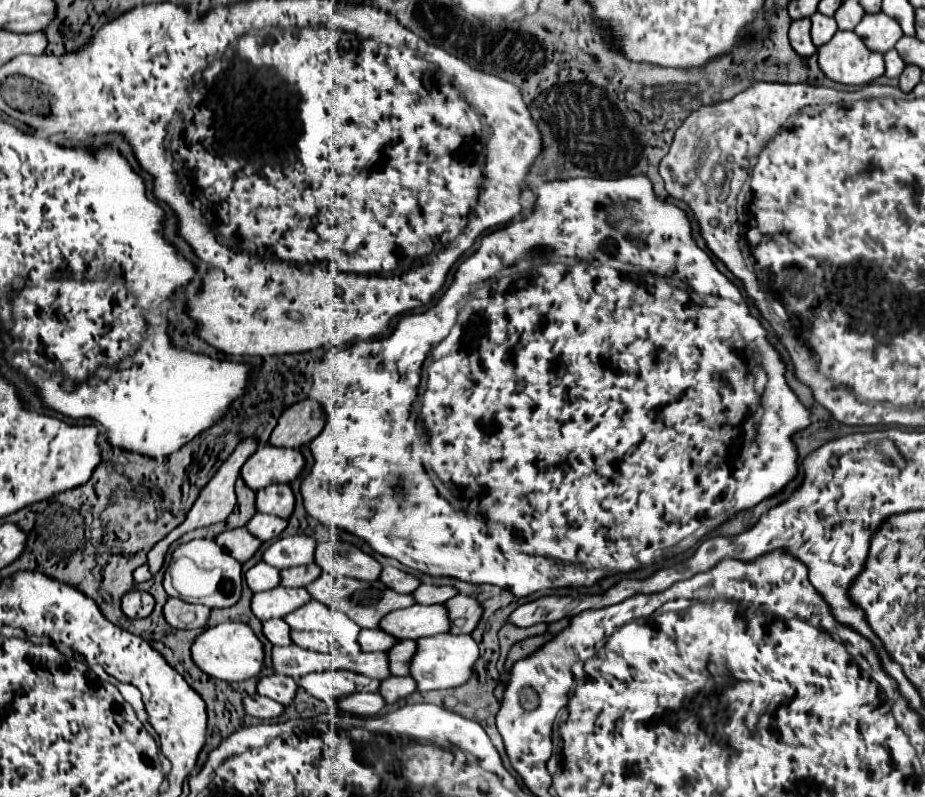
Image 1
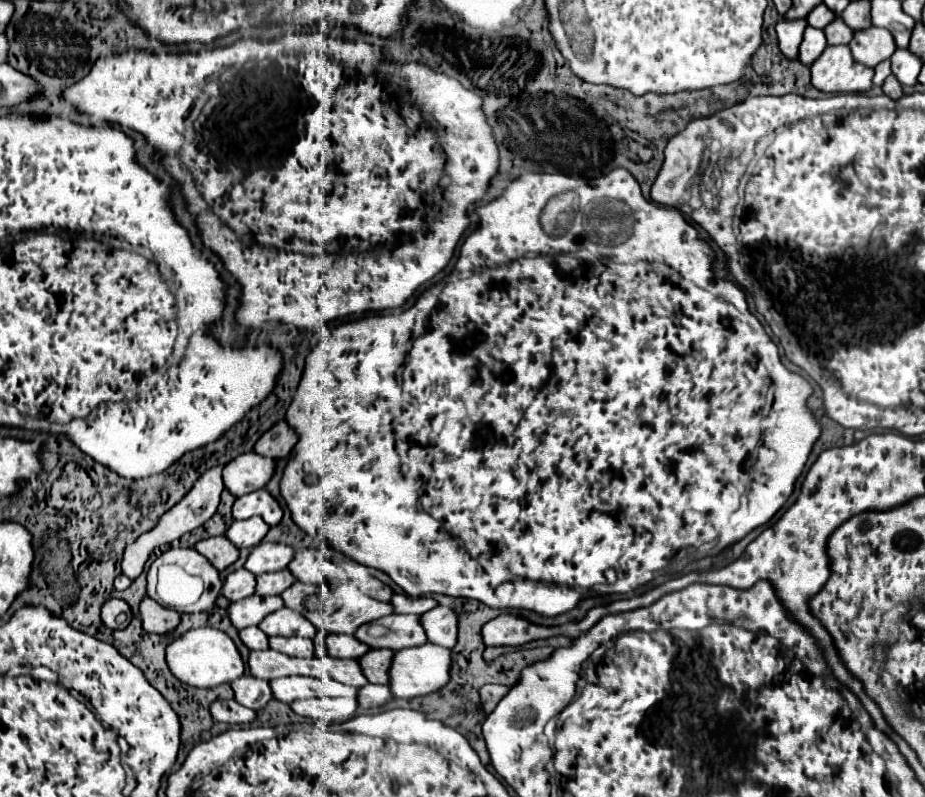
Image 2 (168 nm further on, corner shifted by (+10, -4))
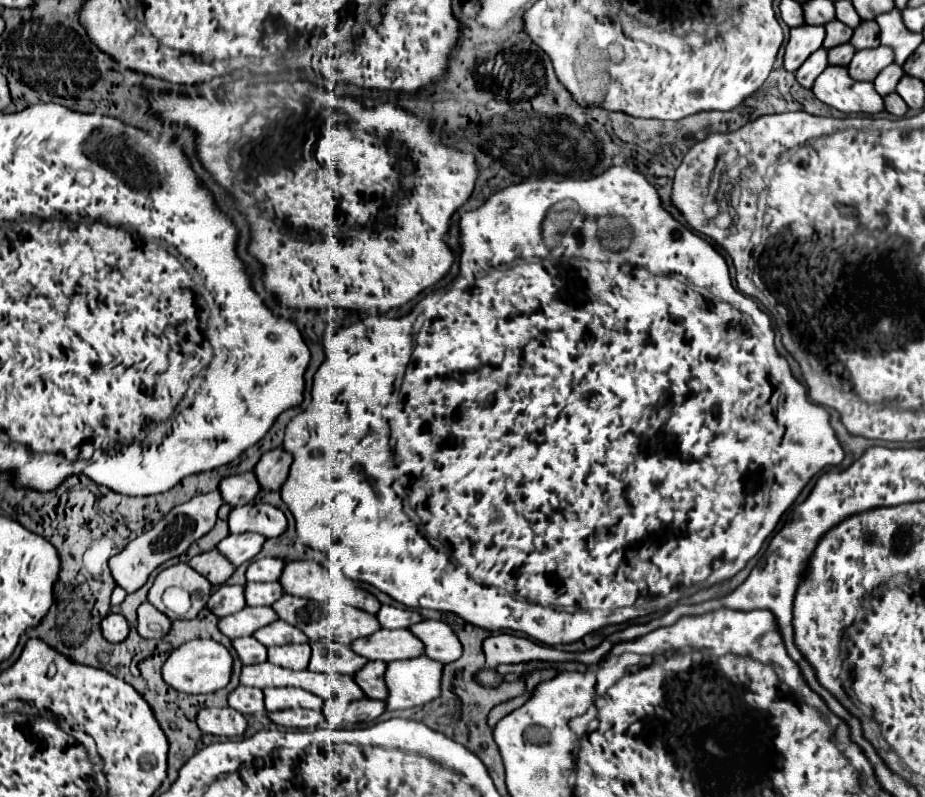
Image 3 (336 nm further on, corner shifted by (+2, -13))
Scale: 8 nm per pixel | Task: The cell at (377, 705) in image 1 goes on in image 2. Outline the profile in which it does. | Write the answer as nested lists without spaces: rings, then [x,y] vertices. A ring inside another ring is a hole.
[[[303,699],[289,703],[291,711],[303,717],[319,719],[323,723],[341,723],[351,719],[357,711],[355,699]]]

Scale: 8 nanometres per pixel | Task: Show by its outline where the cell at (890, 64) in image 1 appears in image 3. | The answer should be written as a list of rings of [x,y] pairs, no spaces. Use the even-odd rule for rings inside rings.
[[[891,64],[887,66],[877,78],[875,78],[875,90],[881,94],[881,96],[887,96],[889,92],[895,92],[895,86],[899,82],[899,78],[903,76],[903,70],[897,68],[897,64]]]

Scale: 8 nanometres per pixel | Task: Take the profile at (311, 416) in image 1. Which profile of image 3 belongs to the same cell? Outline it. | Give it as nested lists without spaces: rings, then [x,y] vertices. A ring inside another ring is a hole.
[[[279,446],[279,448],[273,448],[273,450],[265,452],[261,456],[261,460],[257,462],[253,472],[259,476],[257,480],[261,482],[263,488],[279,490],[281,484],[285,482],[287,474],[289,474],[291,462],[293,462],[293,456]]]

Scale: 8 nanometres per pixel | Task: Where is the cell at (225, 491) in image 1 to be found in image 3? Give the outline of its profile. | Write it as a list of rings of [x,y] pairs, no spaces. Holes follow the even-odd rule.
[[[211,490],[207,494],[199,494],[195,498],[191,498],[185,504],[175,506],[165,518],[161,518],[157,522],[157,526],[153,526],[149,532],[145,532],[143,536],[135,538],[121,554],[111,558],[111,574],[115,578],[115,582],[125,588],[129,594],[139,590],[149,574],[163,562],[167,562],[169,558],[181,556],[195,540],[199,540],[201,536],[205,536],[217,522],[217,510],[221,508],[223,498],[219,490]]]

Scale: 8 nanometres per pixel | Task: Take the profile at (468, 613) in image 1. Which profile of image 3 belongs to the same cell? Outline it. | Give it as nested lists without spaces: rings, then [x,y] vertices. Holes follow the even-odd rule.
[[[423,620],[409,630],[425,644],[425,654],[429,658],[447,664],[461,656],[461,642],[447,622]]]

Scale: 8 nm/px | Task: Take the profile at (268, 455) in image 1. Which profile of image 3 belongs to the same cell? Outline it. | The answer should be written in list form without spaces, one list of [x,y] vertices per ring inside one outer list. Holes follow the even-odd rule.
[[[243,472],[243,474],[223,478],[219,484],[219,490],[227,504],[237,506],[237,504],[253,502],[261,492],[261,484],[253,472]]]

